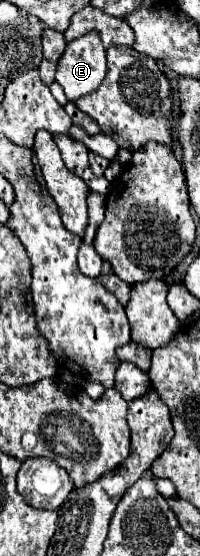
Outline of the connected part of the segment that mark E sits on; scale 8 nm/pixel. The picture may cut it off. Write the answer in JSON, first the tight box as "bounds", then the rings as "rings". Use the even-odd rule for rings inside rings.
{"bounds":[56,32,106,102],"rings":[[[90,32],[86,36],[80,36],[80,38],[68,42],[64,56],[58,60],[56,82],[64,88],[70,102],[76,102],[78,98],[98,90],[104,76],[106,76],[106,48],[104,48],[98,32]]]}

